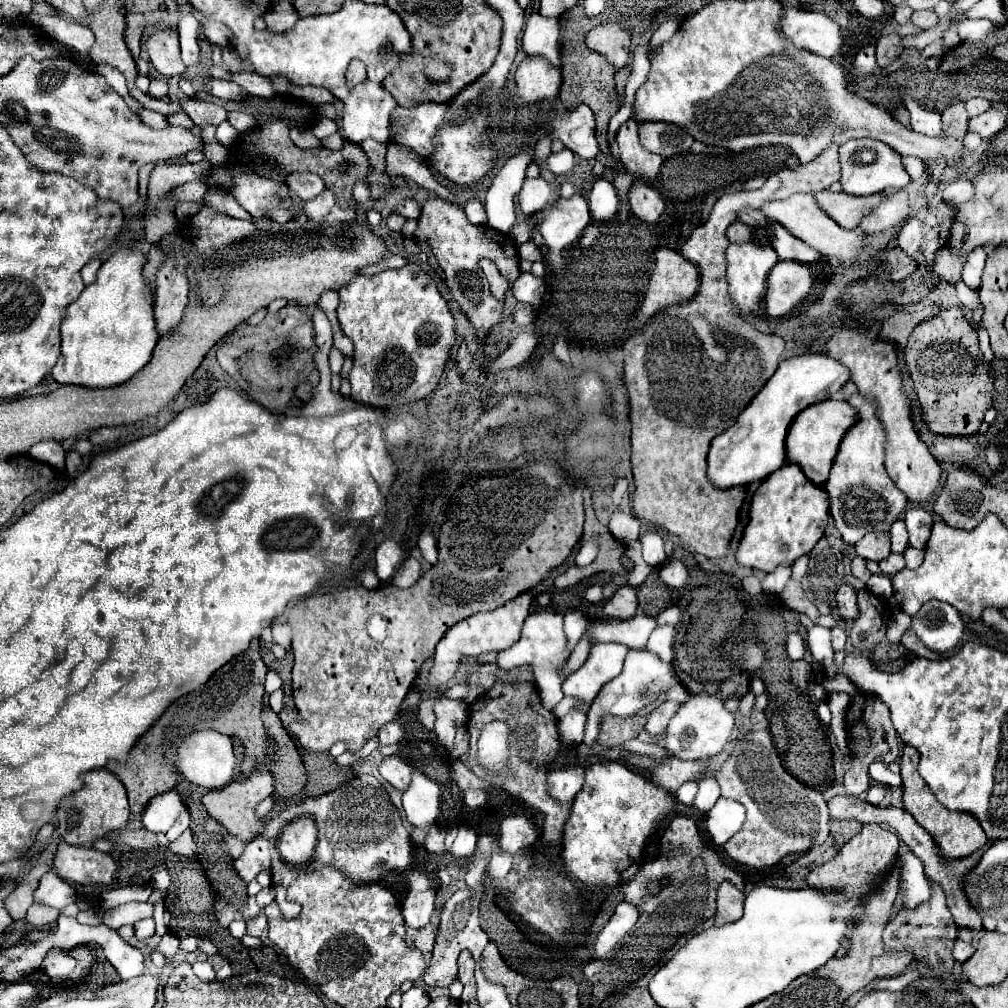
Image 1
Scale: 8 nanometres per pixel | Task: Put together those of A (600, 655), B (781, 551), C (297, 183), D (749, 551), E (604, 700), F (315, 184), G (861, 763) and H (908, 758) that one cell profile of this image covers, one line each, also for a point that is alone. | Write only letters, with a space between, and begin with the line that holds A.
A
B D
C F
E
G
H

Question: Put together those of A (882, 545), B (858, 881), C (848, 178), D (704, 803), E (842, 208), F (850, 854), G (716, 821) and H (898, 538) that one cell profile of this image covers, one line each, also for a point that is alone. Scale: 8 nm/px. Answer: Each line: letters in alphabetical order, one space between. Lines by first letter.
A
B F
C
D
E
G
H

